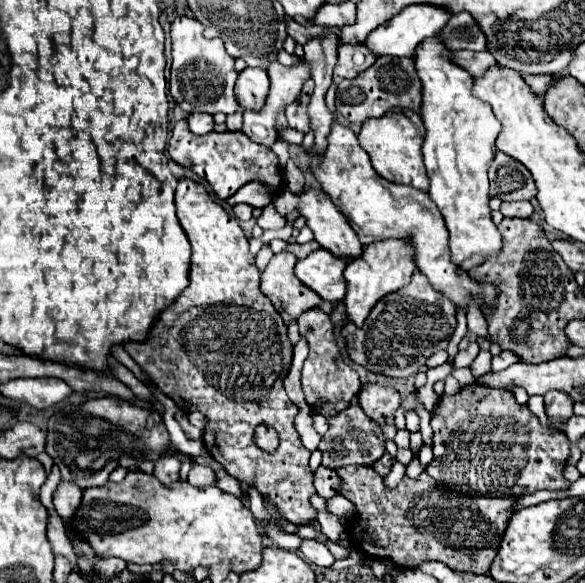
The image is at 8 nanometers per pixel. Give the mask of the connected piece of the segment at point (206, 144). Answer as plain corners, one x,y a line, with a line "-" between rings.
178,121
172,129
172,137
170,137
170,143
168,143
168,153
176,163
180,163
184,167
190,167
198,177
206,179
220,199
228,199
244,183
252,181
252,179
264,181
274,193
278,191
278,187
284,181
282,173
278,171
276,155
268,147
262,147
262,145
250,141
240,131
236,131
236,133
210,131
206,135
194,135
194,133
190,133
186,121

